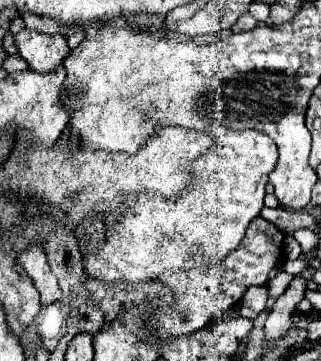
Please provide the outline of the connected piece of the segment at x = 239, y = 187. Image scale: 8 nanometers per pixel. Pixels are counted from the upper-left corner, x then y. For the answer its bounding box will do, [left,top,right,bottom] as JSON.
[83,111,277,283]

